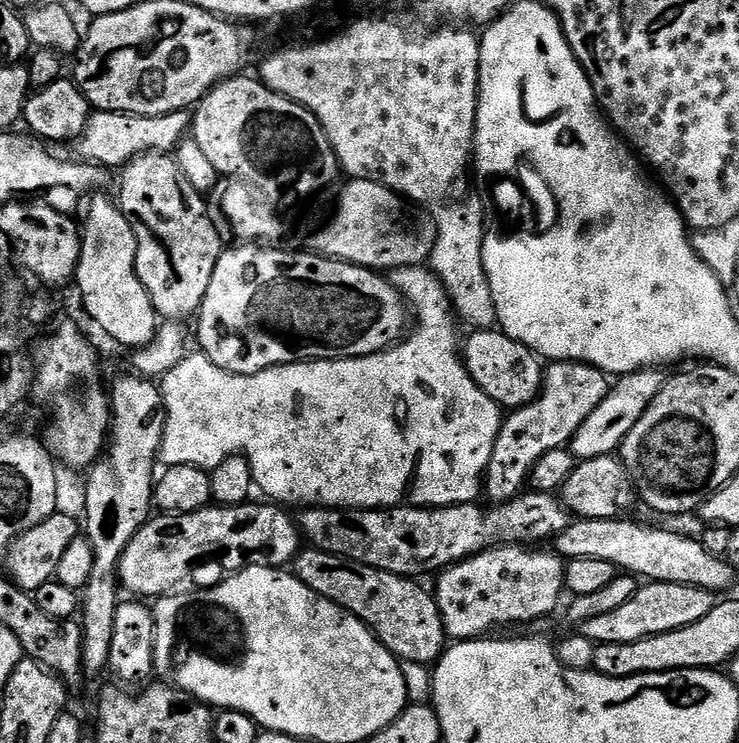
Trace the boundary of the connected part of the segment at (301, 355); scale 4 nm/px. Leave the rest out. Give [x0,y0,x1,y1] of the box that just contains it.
[198,242,410,376]

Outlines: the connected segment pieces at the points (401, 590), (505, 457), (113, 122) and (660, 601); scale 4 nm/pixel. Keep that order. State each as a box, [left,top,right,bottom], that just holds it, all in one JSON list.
[[294,546,444,665],[482,363,609,501],[74,111,190,170],[578,582,718,645]]

